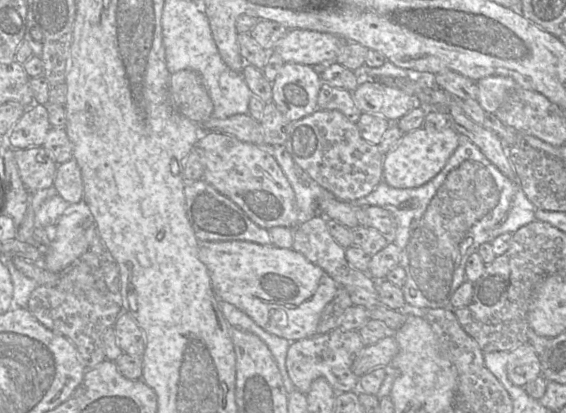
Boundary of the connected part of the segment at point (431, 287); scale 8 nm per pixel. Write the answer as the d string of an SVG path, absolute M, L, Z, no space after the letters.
M462 138L458 147L451 154L442 170L425 184L414 188L394 188L389 186L385 181L381 181L371 193L355 201L351 201L351 203L355 204L356 206L380 206L390 211L395 217L397 228L393 238L389 238L389 241L393 241L399 248L399 265L403 267L406 272L406 281L401 289L403 291L406 304L420 309L452 308L450 299L453 293L464 281L467 280L465 276L465 266L468 257L473 252L477 251L480 244L484 242L491 243L500 234L503 234L505 232L514 233L520 227L536 220L535 211L537 209L527 198L518 181L511 180L510 178L505 176L490 160L488 160L488 158L482 153L478 146L476 146L470 140L462 140Z

